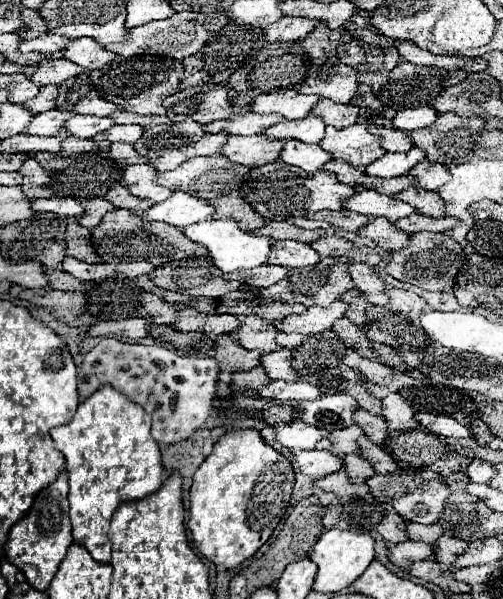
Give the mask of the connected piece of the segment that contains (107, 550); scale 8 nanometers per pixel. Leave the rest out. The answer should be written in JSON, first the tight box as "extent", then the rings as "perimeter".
{"extent":[51,385,163,563],"perimeter":[[[101,385],[101,389],[93,391],[87,399],[83,399],[77,407],[77,413],[65,425],[57,425],[51,429],[51,437],[55,447],[65,455],[65,467],[69,473],[69,517],[73,523],[73,541],[81,543],[95,561],[109,563],[111,561],[111,541],[107,537],[107,529],[111,523],[111,515],[121,501],[143,499],[145,495],[157,491],[163,483],[163,465],[161,451],[157,441],[151,437],[151,417],[137,403],[129,401],[121,391],[113,389],[113,385]]]}

